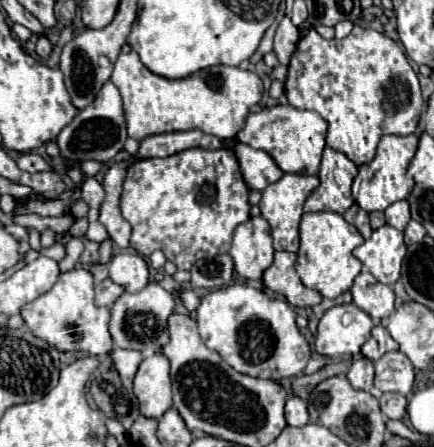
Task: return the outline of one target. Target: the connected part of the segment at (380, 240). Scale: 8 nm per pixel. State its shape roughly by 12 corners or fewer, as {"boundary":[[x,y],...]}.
{"boundary":[[385,224],[353,254],[381,284],[399,280],[403,232]]}

